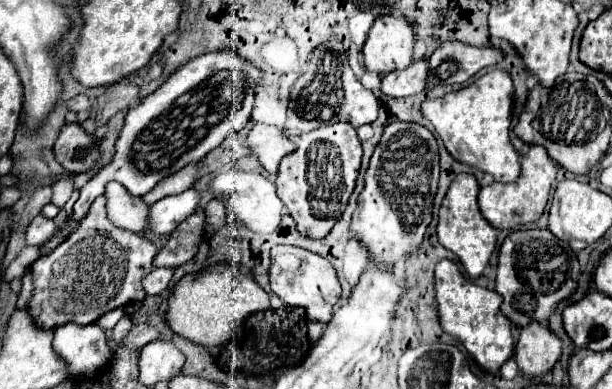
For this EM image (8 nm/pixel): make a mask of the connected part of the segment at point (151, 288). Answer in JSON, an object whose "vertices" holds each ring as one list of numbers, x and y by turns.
{"vertices":[[164,267,152,269,152,273,146,275,146,279,142,281,146,293,148,295,160,295,168,287,168,283,172,279,172,273,174,273,172,269,164,269]]}

